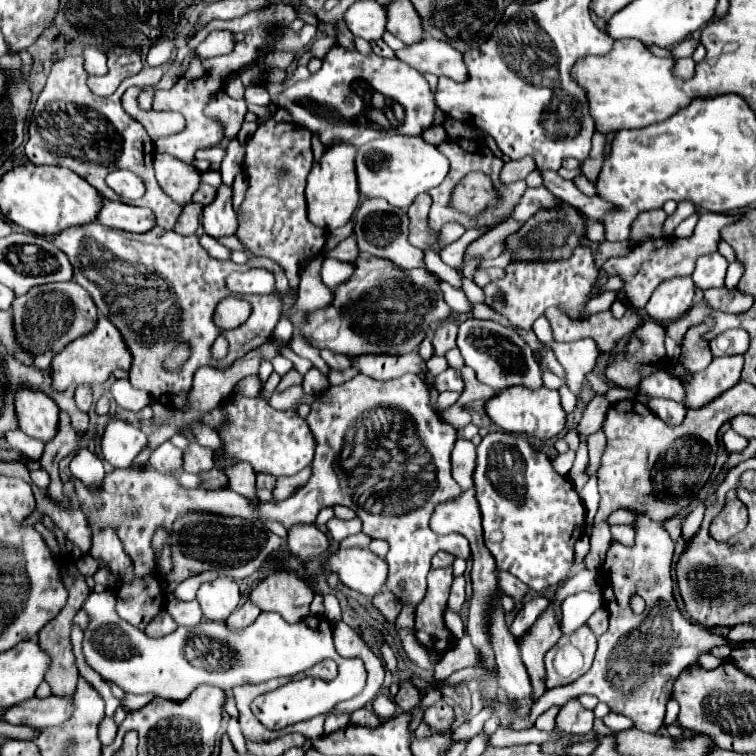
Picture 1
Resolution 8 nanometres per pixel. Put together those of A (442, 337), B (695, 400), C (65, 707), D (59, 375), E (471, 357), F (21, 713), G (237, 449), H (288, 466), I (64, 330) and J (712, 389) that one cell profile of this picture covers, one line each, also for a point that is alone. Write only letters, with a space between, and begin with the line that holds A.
A
B J
C F
D
E
G H
I

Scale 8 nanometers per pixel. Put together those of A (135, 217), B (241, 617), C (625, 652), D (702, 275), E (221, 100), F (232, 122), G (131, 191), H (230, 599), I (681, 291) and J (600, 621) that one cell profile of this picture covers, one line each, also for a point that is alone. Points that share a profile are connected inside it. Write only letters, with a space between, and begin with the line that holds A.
A
B
C
D
E F
G
H
I
J

